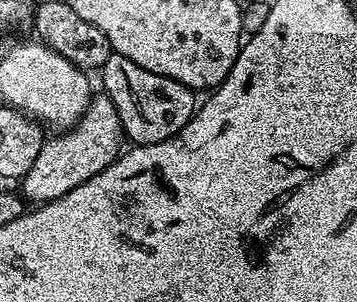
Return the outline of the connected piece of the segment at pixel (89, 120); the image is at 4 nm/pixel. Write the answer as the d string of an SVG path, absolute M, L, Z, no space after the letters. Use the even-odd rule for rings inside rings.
M90 96L84 113L73 128L58 132L53 135L57 137L50 136L44 142L35 163L31 164L30 170L19 181L19 189L26 202L44 203L59 199L67 195L67 191L75 191L79 183L87 183L87 179L99 175L99 171L117 160L117 144L123 141L119 111L109 96L100 96Z

